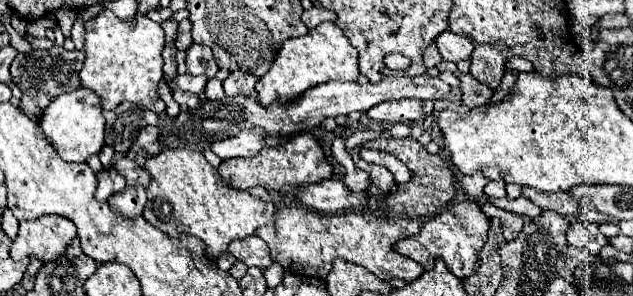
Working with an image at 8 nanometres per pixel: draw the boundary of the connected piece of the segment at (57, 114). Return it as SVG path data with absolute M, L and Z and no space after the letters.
M77 88L71 94L61 94L37 116L37 126L43 130L43 136L57 150L59 158L65 162L85 162L89 156L99 154L103 148L103 128L105 118L101 114L99 96L87 88Z

